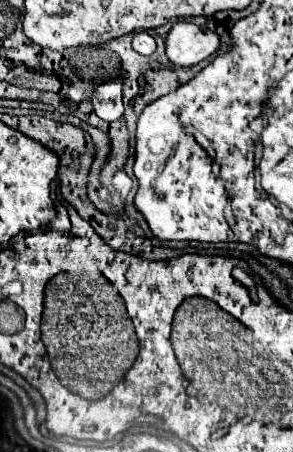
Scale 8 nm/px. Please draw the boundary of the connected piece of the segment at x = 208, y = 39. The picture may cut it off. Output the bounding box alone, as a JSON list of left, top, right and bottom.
[166,21,220,67]

